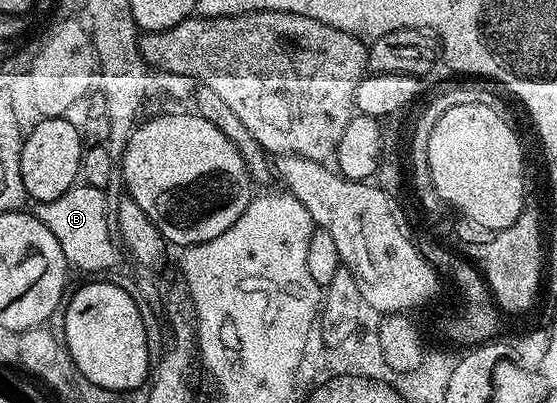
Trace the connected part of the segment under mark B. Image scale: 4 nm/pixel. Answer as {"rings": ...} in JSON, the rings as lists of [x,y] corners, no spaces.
{"rings":[[[76,183],[68,191],[64,191],[60,199],[41,202],[37,206],[36,216],[44,223],[44,227],[48,227],[48,231],[52,231],[52,235],[56,235],[56,243],[60,243],[60,251],[64,251],[64,259],[71,270],[79,269],[82,273],[90,273],[86,275],[106,275],[117,263],[119,249],[115,237],[108,233],[107,212],[108,203],[103,190],[85,183]]]}

